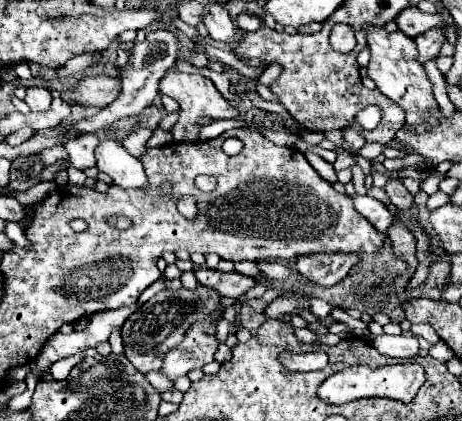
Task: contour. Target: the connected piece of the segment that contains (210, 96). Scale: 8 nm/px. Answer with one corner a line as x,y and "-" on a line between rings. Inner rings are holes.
169,71
161,81
159,81
159,91
169,95
171,99
175,99
181,107
179,119
173,125
171,133
173,133
173,141
197,141
199,139
199,119
201,117
209,117
209,119
235,119
239,115
239,111
227,101
223,99
223,95
215,89
213,81
209,81
203,75
189,75
189,73
181,73
181,71

